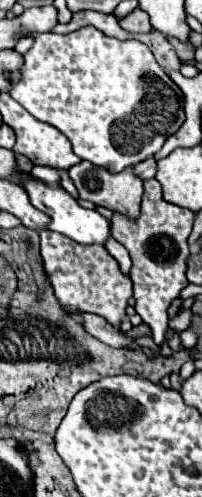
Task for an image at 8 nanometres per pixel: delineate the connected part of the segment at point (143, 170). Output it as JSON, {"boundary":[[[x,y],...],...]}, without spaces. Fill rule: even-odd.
{"boundary":[[[150,157],[150,159],[146,159],[144,163],[138,163],[138,165],[134,167],[134,173],[136,173],[140,179],[150,179],[150,177],[154,177],[154,175],[156,175],[156,161]]]}

